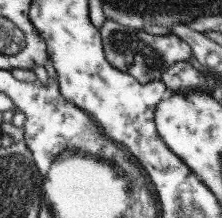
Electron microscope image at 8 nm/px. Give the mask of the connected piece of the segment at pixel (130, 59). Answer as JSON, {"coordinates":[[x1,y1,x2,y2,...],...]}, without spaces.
{"coordinates":[[109,19,99,29,104,55,109,64,113,68,118,68,121,72,126,72,135,77,141,84,161,80,163,72,172,64,182,60,188,62,192,56,192,48,184,40,173,34,153,35,144,30,135,30,123,26]]}

